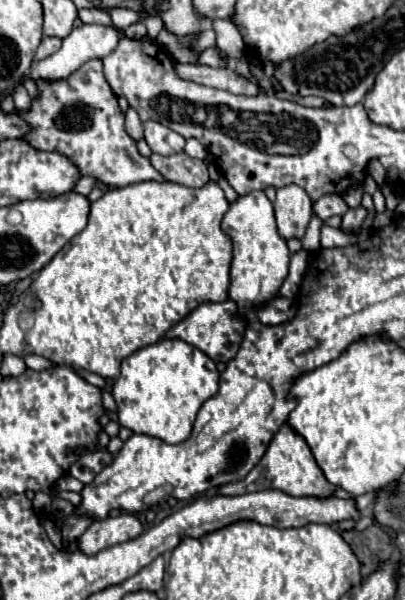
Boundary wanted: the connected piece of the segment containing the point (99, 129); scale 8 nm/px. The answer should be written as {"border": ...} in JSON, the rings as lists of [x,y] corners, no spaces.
{"border":[[[99,58],[85,62],[65,80],[37,80],[37,88],[39,98],[31,100],[31,108],[17,112],[29,124],[29,132],[23,136],[29,146],[39,152],[63,154],[79,168],[81,176],[91,176],[111,188],[143,180],[163,180],[149,158],[137,152],[135,140],[125,132],[125,114],[105,80]]]}

